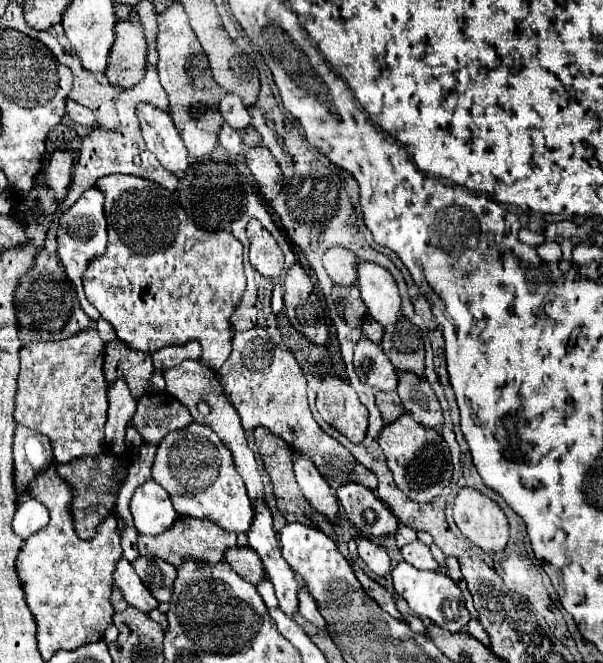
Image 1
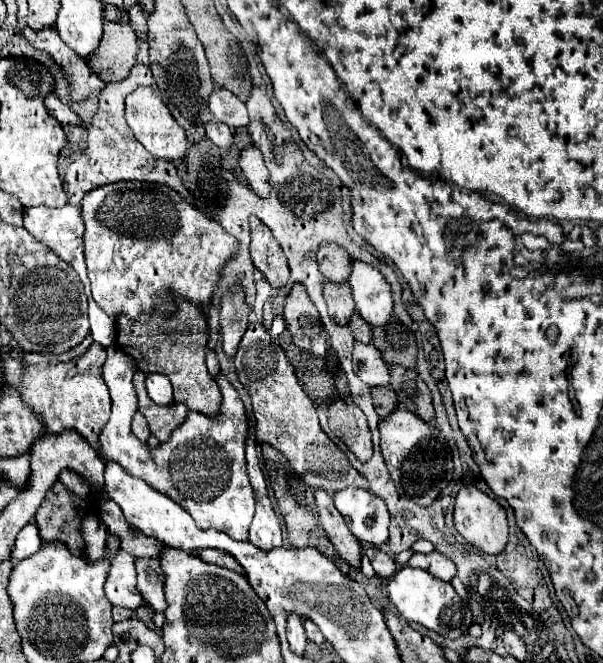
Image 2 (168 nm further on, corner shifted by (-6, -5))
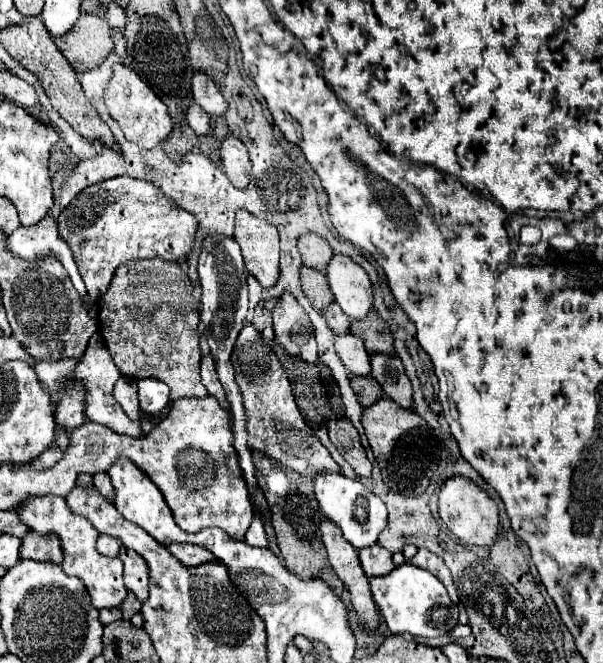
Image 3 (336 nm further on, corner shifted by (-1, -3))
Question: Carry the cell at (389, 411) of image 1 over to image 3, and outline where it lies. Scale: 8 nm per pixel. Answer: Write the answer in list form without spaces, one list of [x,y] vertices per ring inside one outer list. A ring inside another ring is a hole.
[[[350,376],[350,386],[360,398],[362,406],[372,406],[382,396],[382,388],[370,376]]]

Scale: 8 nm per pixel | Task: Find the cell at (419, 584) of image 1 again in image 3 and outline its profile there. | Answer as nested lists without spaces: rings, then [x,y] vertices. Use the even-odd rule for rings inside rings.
[[[404,562],[402,566],[394,568],[390,574],[386,576],[376,576],[370,580],[370,588],[372,588],[372,596],[374,602],[380,610],[380,614],[384,616],[388,630],[392,634],[410,634],[410,636],[444,636],[448,634],[456,624],[458,624],[458,606],[450,600],[450,596],[446,594],[446,588],[442,586],[442,582],[438,582],[438,578],[434,578],[430,572],[416,568],[410,562]]]

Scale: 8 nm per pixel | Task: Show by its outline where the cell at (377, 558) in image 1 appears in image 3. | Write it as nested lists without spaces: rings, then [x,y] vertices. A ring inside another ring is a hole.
[[[374,544],[374,546],[366,546],[360,552],[360,562],[362,562],[362,570],[368,574],[368,578],[374,576],[386,576],[394,570],[394,562],[392,562],[392,552],[388,552],[386,548]]]

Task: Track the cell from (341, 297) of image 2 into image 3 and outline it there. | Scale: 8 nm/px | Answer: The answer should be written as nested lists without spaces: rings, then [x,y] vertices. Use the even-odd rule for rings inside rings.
[[[300,268],[300,282],[306,298],[312,302],[312,306],[320,312],[324,310],[334,298],[330,298],[330,292],[326,290],[326,278],[324,272],[314,270],[314,268]]]

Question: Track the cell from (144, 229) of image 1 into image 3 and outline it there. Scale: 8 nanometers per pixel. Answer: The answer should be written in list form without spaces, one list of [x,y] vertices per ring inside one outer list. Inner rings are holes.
[[[110,178],[84,188],[58,216],[58,234],[72,250],[78,272],[90,298],[100,298],[110,284],[114,268],[128,260],[162,256],[168,262],[188,258],[194,244],[196,218],[178,208],[150,182]]]

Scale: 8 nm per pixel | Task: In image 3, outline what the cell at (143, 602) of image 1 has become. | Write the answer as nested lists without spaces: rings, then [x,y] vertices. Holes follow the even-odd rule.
[[[32,496],[26,498],[24,502],[18,504],[16,508],[18,520],[32,532],[40,536],[56,536],[62,546],[62,570],[70,576],[78,576],[92,600],[92,606],[102,610],[102,608],[116,608],[124,596],[126,596],[126,586],[122,582],[122,562],[118,558],[106,558],[94,550],[94,542],[100,536],[94,526],[86,522],[86,518],[76,518],[70,514],[64,498],[60,496]]]

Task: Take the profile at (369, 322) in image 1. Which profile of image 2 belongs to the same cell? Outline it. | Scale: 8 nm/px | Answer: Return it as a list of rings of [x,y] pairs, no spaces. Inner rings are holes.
[[[353,314],[351,322],[349,322],[349,328],[351,328],[351,332],[353,332],[353,336],[355,336],[357,342],[369,344],[369,342],[373,340],[373,330],[371,330],[371,326],[369,326],[359,314]]]

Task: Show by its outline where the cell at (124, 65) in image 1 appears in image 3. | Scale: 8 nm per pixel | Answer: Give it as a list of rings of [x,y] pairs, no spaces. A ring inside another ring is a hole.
[[[82,14],[70,32],[54,38],[54,44],[76,72],[98,66],[114,50],[106,20],[92,14]]]

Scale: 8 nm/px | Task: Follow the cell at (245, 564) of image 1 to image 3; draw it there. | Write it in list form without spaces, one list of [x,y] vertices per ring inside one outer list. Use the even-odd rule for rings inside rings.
[[[168,544],[166,550],[176,556],[184,566],[198,566],[204,562],[212,562],[214,556],[200,546],[190,546],[190,544]]]

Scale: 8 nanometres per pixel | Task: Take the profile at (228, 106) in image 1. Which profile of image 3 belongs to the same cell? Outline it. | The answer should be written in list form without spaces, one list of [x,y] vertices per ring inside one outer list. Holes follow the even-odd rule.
[[[194,72],[190,92],[196,104],[200,104],[210,116],[224,116],[226,100],[222,98],[220,90],[216,88],[212,78],[206,78],[204,72]]]

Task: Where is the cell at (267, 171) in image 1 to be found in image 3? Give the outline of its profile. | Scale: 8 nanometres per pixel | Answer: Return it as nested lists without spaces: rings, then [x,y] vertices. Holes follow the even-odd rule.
[[[230,134],[222,140],[222,144],[220,144],[220,162],[222,162],[224,174],[228,176],[228,180],[236,188],[242,188],[242,186],[248,184],[248,176],[250,176],[248,150],[234,134]]]

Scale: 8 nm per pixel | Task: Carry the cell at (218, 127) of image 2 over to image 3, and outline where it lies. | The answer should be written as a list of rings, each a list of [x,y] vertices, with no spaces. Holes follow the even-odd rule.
[[[192,104],[186,110],[186,122],[198,136],[204,136],[204,134],[210,132],[210,118],[198,104]]]

